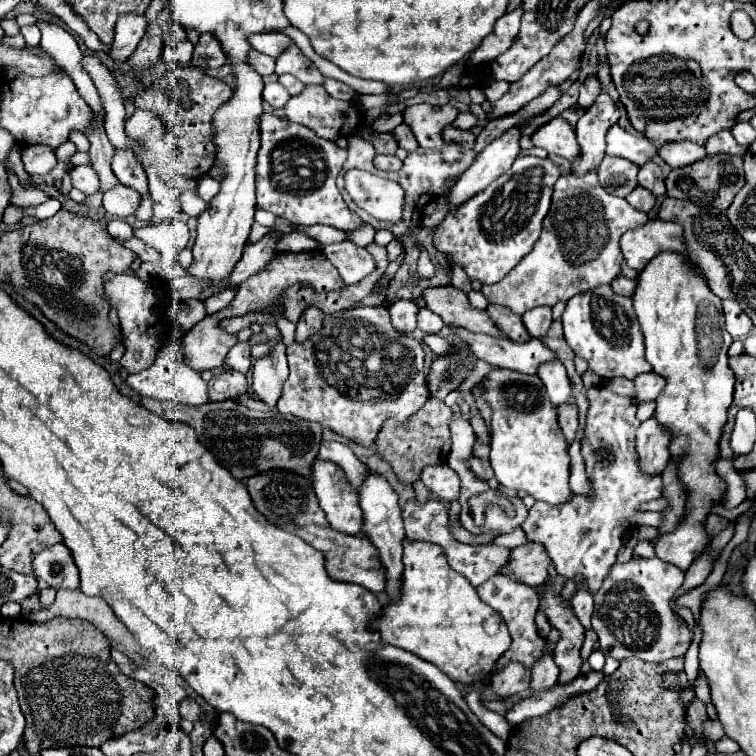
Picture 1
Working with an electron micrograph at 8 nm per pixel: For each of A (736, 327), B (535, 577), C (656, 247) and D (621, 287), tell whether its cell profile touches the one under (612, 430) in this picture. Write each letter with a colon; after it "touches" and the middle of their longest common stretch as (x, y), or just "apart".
A: apart
B: touches (544, 547)
C: apart
D: apart

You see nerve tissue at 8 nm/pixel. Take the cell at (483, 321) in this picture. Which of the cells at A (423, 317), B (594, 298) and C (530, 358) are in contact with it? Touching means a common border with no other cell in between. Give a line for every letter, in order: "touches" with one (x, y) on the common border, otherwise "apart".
A: touches (436, 314)
B: apart
C: touches (475, 332)

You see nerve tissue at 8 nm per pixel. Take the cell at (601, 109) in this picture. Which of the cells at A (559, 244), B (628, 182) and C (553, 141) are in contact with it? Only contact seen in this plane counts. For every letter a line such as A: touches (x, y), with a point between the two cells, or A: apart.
A: touches (583, 174)
B: touches (600, 162)
C: touches (577, 143)

